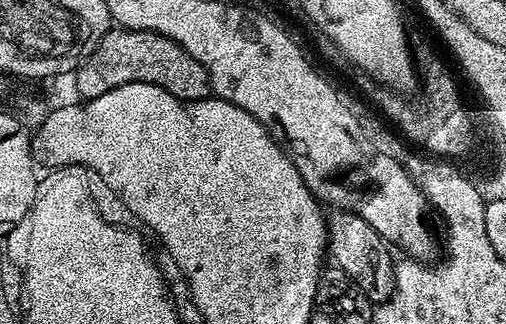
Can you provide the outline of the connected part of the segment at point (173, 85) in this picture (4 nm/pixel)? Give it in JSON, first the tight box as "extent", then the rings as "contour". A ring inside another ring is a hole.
{"extent":[74,29,212,102],"contour":[[[109,29],[94,48],[90,57],[85,58],[74,71],[76,90],[81,99],[97,98],[102,92],[110,92],[122,84],[141,82],[154,84],[184,102],[202,100],[212,94],[210,76],[206,68],[186,48],[174,40],[149,30]]]}

